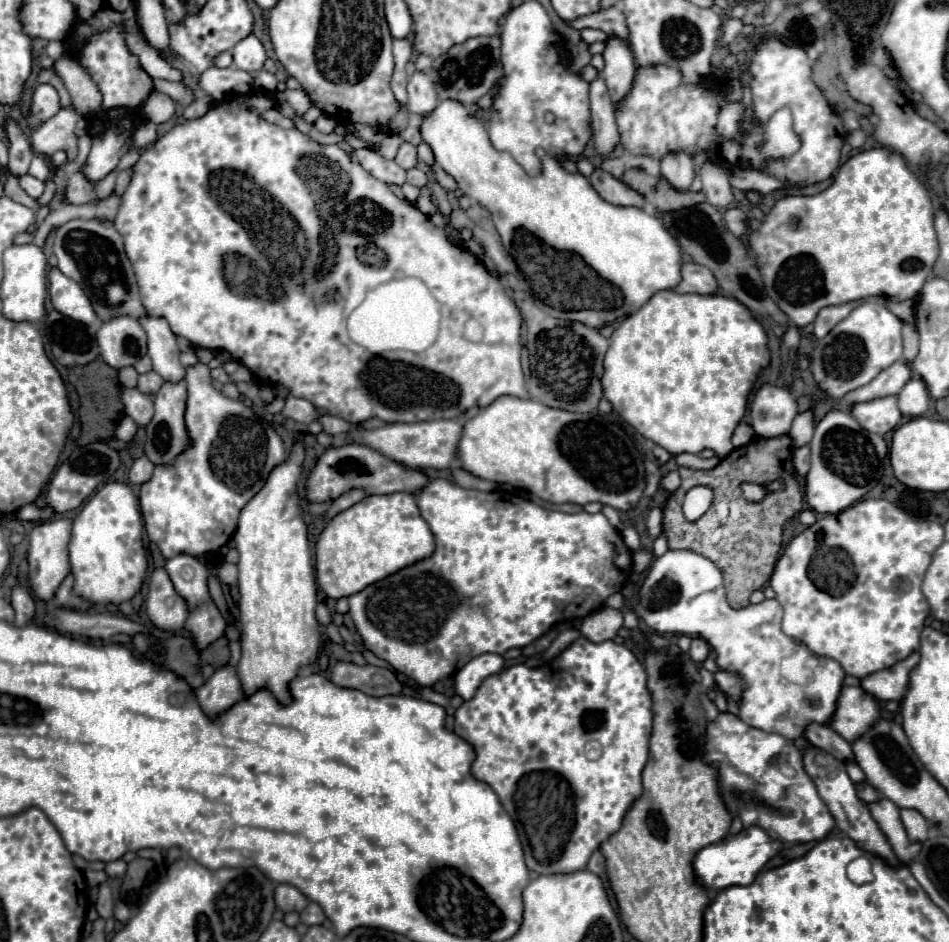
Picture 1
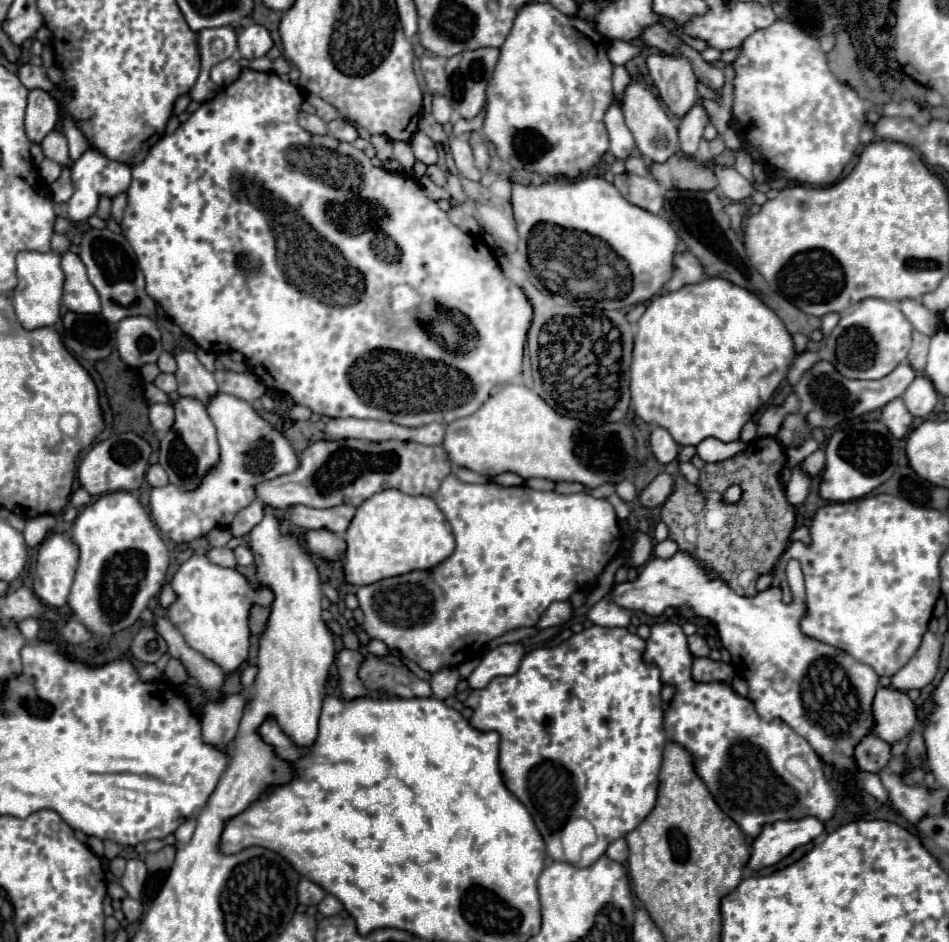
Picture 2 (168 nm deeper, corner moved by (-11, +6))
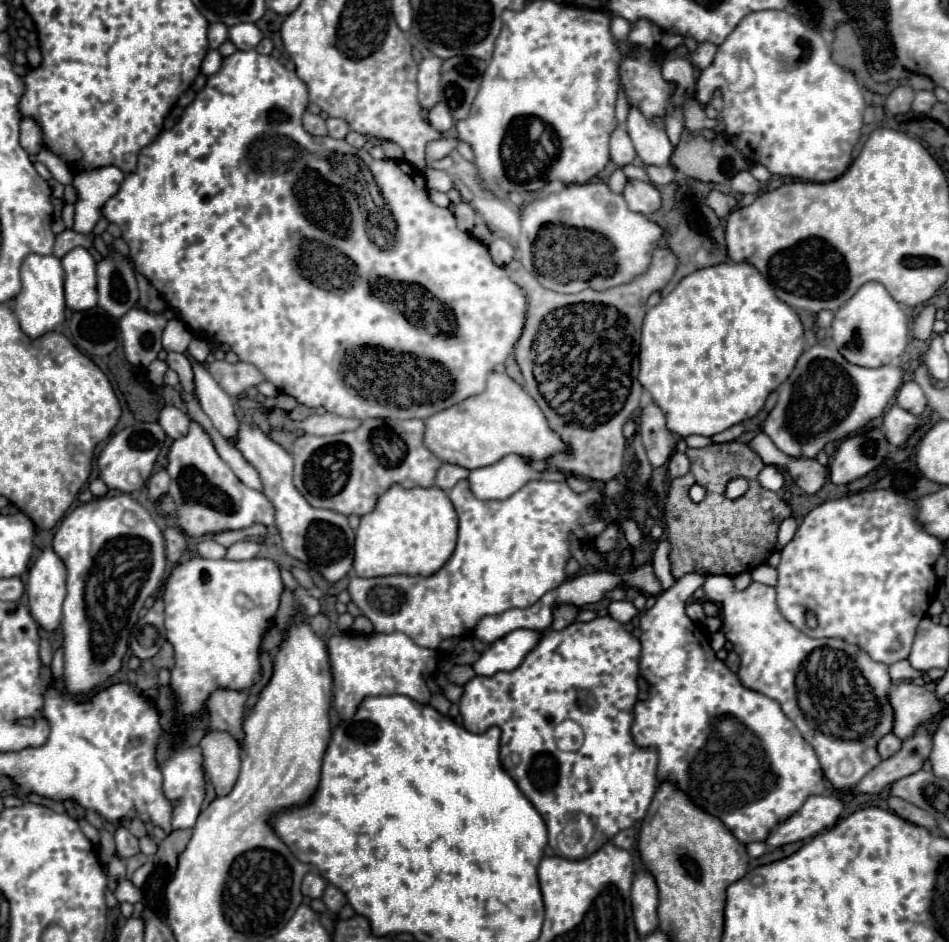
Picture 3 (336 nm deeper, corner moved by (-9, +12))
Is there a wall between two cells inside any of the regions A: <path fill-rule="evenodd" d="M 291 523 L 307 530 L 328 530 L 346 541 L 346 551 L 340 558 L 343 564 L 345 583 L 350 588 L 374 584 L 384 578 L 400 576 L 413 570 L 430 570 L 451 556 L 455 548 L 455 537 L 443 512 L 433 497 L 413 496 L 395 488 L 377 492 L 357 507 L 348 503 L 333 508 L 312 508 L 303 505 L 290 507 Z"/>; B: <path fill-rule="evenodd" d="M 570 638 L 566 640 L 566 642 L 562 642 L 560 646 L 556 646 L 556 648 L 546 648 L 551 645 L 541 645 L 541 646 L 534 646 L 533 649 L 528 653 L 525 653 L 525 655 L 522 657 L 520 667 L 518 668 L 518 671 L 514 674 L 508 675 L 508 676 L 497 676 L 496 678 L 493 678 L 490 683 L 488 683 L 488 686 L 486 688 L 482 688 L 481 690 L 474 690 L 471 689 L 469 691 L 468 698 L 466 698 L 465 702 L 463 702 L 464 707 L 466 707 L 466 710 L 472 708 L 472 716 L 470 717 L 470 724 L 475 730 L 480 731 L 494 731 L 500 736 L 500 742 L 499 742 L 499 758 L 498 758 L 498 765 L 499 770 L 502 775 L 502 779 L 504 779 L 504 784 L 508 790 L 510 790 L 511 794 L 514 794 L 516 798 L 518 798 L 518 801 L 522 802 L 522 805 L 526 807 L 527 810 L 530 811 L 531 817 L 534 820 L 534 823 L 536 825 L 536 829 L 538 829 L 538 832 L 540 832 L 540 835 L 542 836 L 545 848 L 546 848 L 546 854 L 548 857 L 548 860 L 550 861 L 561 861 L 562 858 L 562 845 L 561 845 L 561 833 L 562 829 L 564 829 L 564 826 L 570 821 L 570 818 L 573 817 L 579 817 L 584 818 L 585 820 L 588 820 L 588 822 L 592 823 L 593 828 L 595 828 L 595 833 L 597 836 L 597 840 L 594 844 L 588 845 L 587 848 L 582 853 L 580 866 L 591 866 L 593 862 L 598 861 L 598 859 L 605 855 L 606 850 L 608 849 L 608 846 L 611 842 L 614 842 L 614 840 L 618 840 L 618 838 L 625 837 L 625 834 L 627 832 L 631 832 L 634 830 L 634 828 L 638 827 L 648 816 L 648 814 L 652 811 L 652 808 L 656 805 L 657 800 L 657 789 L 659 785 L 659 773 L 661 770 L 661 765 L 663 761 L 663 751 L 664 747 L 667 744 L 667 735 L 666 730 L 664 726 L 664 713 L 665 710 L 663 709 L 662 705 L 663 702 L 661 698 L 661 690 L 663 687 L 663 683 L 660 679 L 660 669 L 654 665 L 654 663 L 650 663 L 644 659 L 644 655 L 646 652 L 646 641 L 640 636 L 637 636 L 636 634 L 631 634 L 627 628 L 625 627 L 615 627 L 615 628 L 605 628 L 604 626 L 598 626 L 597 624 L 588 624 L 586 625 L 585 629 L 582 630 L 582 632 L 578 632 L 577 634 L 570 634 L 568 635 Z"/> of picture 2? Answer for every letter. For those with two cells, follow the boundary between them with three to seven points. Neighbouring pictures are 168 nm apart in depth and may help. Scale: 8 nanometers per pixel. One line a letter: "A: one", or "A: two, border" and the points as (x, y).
A: two, border (356, 507), (349, 522), (343, 536)
B: one

